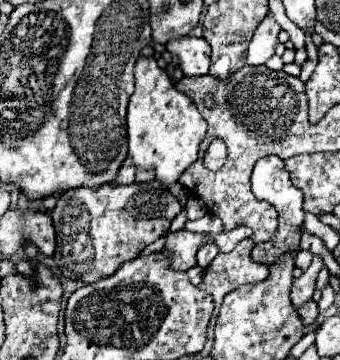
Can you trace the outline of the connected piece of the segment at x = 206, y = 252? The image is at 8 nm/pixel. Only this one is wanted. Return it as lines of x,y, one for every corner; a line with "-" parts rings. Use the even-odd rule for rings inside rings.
206,242
200,250
198,250
198,254
196,254
196,260
198,260
198,266
202,266
202,268
206,268
214,258
216,258
216,254
218,254
218,248
212,244
212,242

